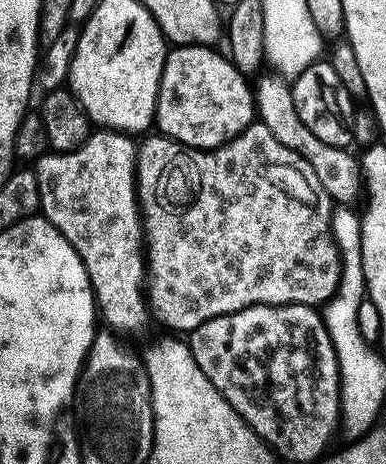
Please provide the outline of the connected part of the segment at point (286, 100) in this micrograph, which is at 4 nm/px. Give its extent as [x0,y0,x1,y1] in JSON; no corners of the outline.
[255,75,363,203]

